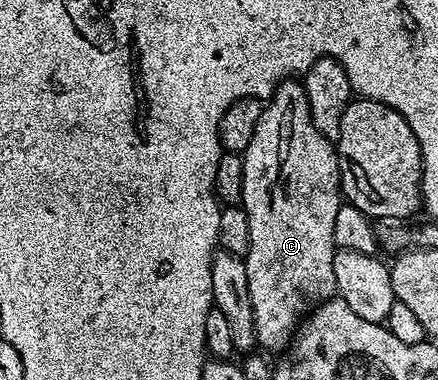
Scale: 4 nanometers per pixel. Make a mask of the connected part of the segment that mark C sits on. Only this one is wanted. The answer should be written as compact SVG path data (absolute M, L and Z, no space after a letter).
M292 77L283 80L275 88L270 99L263 106L262 100L255 98L239 98L222 115L218 127L219 144L229 153L241 153L243 156L243 211L249 217L249 249L245 256L247 272L249 273L249 297L253 301L253 321L255 322L255 337L260 348L268 347L271 351L282 352L288 346L293 332L298 328L301 320L310 315L325 299L336 294L335 278L333 277L333 257L336 245L333 241L333 220L337 217L337 209L341 206L341 184L339 182L339 153L336 144L326 139L313 125L313 117L309 113L309 101L298 78Z

